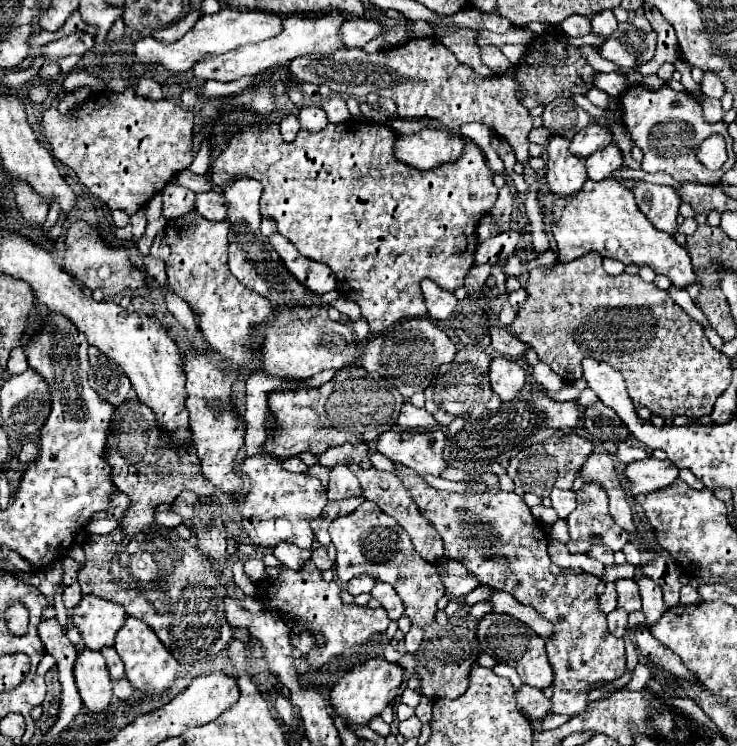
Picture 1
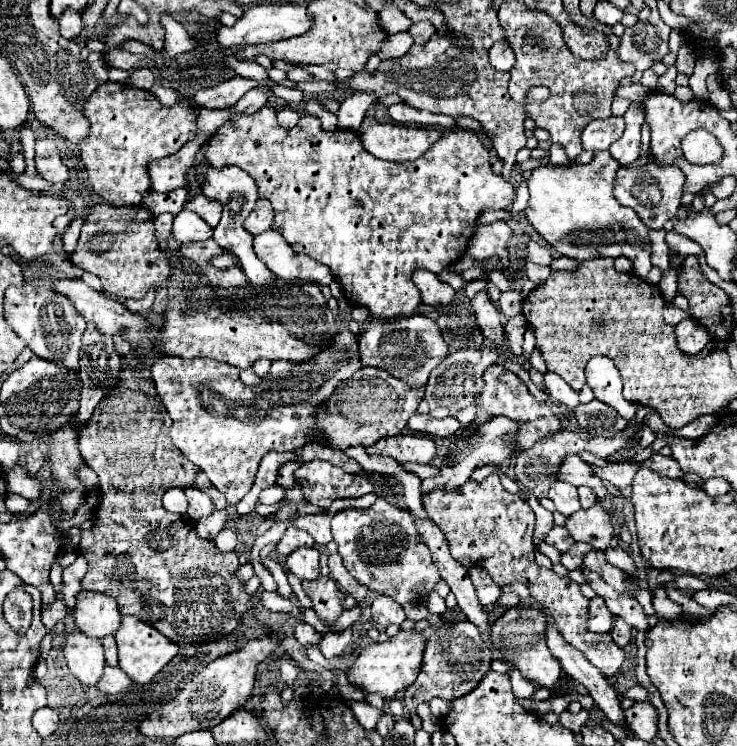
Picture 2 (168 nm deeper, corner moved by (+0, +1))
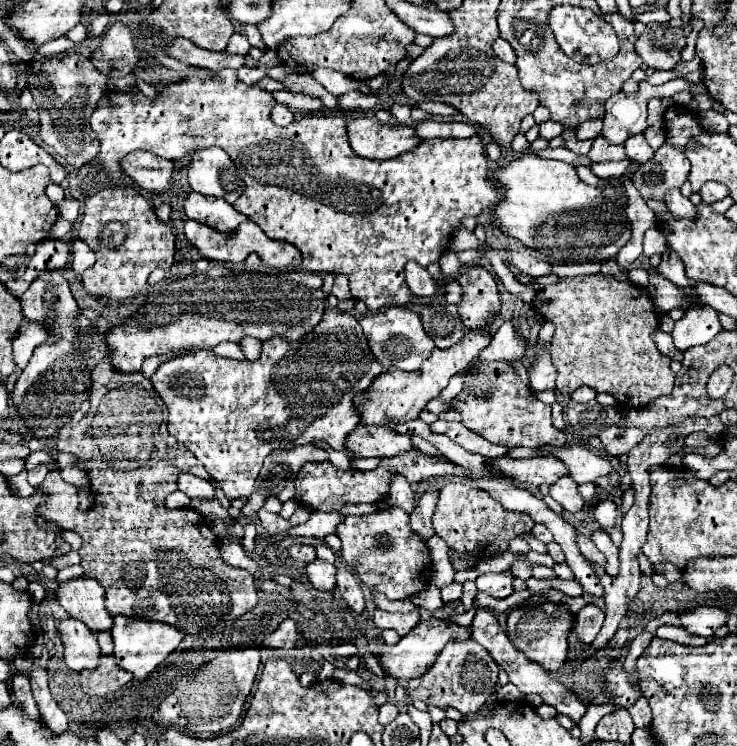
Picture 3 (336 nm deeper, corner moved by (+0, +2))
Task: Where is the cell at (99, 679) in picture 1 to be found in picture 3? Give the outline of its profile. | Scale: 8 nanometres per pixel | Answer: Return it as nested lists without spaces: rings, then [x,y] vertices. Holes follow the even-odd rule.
[[[65,618],[59,622],[61,640],[65,646],[65,664],[73,672],[95,670],[99,666],[99,646],[95,634],[75,618]]]

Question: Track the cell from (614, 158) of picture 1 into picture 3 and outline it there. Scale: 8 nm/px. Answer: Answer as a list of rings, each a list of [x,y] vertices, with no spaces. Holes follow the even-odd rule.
[[[635,134],[631,138],[625,140],[625,152],[627,152],[627,158],[631,160],[637,160],[637,162],[647,162],[651,156],[653,156],[653,150],[649,148],[647,140],[643,134]]]

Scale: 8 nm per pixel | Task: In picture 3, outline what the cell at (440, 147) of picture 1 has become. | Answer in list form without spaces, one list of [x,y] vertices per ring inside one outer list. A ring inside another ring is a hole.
[[[357,118],[347,124],[349,144],[361,158],[389,160],[411,152],[421,144],[415,128],[381,124],[377,118]]]

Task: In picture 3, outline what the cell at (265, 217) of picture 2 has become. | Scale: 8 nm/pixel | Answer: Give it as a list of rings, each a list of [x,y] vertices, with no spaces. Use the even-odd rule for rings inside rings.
[[[191,192],[187,196],[185,214],[187,214],[187,218],[203,222],[219,232],[225,232],[229,228],[237,228],[243,222],[243,214],[239,214],[223,198],[203,196],[199,192]]]

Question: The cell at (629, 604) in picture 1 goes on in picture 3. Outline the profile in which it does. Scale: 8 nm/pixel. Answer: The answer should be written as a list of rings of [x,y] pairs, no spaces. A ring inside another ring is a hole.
[[[579,534],[579,536],[577,536],[577,546],[579,546],[579,550],[583,552],[583,556],[585,556],[589,562],[593,562],[595,566],[605,568],[605,564],[607,564],[605,556],[603,556],[595,546],[593,546],[593,542],[589,542],[589,538],[587,538],[587,536]]]

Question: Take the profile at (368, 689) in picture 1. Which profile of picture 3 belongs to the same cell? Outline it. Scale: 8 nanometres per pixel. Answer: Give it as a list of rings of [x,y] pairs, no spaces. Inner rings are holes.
[[[437,618],[423,620],[405,638],[401,638],[397,644],[385,644],[387,652],[379,654],[377,660],[379,660],[379,666],[381,666],[381,670],[385,672],[387,678],[395,678],[395,680],[419,678],[429,670],[429,666],[435,662],[437,654],[443,650],[443,646],[449,640],[467,638],[469,634],[471,634],[471,630],[467,630],[463,626],[457,626],[457,624],[449,622],[449,620],[437,620]]]

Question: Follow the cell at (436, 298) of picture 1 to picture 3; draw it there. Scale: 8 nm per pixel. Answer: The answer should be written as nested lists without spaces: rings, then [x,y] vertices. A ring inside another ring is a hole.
[[[409,262],[405,266],[405,280],[407,280],[407,286],[411,288],[411,292],[419,298],[433,298],[439,292],[437,282],[431,278],[427,268],[419,266],[417,262]]]

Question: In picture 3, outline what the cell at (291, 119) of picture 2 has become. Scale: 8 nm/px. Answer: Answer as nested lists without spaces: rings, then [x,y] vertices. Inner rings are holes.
[[[277,104],[273,110],[271,110],[271,120],[277,124],[277,126],[289,126],[293,122],[293,112],[283,106],[283,104]]]

